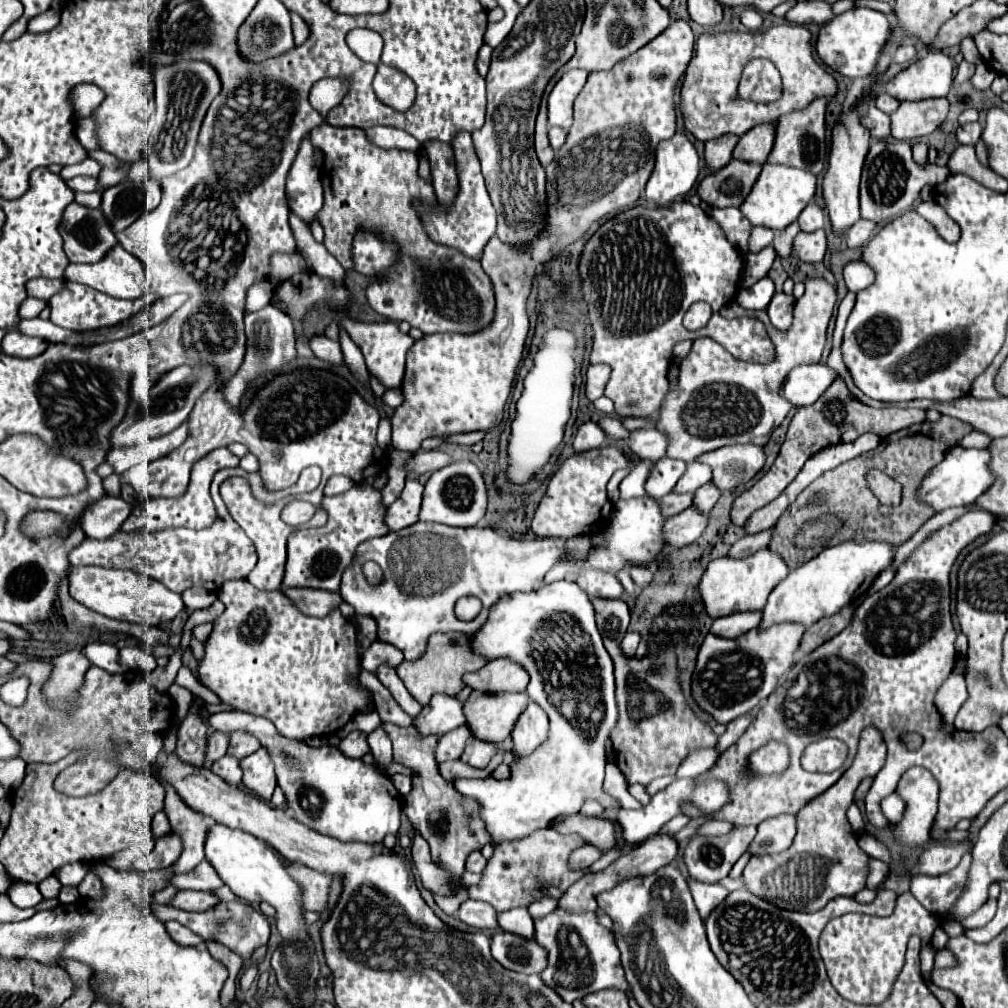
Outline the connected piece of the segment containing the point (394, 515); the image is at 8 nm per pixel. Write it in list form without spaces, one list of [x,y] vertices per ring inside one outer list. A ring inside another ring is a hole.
[[[410,477],[406,479],[406,487],[402,491],[402,497],[398,497],[388,507],[386,523],[388,523],[390,531],[400,531],[400,529],[410,527],[418,521],[422,491],[424,491],[424,485],[418,479],[410,479]]]

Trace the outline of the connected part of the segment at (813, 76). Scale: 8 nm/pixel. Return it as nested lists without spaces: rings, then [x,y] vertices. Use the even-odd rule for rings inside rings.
[[[778,25],[764,33],[716,33],[700,35],[696,41],[696,53],[690,61],[682,83],[682,117],[684,127],[700,141],[710,141],[714,137],[734,133],[744,135],[754,125],[774,121],[784,113],[796,111],[812,103],[816,97],[832,97],[836,93],[836,81],[828,75],[812,57],[810,31],[798,25]],[[752,57],[770,59],[784,83],[784,93],[774,103],[752,103],[738,97],[738,81],[744,65]]]

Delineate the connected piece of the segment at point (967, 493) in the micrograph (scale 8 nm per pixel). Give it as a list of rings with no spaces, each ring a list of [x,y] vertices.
[[[964,447],[950,449],[950,453],[946,453],[946,457],[924,477],[922,485],[916,491],[918,499],[930,505],[936,513],[950,507],[972,505],[994,483],[994,475],[988,469],[988,461],[990,453],[986,449],[964,449]]]

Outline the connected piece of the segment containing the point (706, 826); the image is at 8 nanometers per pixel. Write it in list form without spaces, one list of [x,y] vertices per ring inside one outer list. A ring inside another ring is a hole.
[[[708,821],[708,823],[702,823],[698,827],[698,833],[702,835],[720,835],[720,833],[728,833],[734,825],[730,823],[724,823],[724,821]]]

